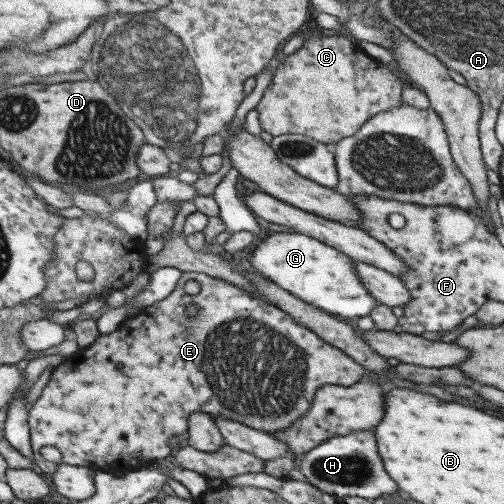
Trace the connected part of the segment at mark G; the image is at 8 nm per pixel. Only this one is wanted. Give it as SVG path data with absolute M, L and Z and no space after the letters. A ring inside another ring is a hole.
M272 233L252 250L250 263L259 273L291 291L299 300L328 314L343 318L367 316L378 304L354 272L355 261L339 249L301 233Z

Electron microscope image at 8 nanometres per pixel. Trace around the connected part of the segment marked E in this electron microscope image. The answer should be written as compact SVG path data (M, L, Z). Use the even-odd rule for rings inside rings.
M204 272L182 273L177 288L165 300L147 307L140 314L128 317L115 332L103 334L88 347L79 348L75 354L66 358L63 363L54 369L49 382L30 408L29 422L35 462L44 473L49 474L55 474L61 464L80 465L113 474L131 473L137 469L149 467L159 459L167 458L173 452L173 447L169 446L169 438L173 438L173 436L186 437L189 430L189 417L193 412L206 412L211 416L223 415L271 434L291 427L293 423L299 420L301 415L307 414L308 408L312 406L312 399L315 398L316 388L321 385L349 386L364 380L364 374L366 374L364 368L357 364L352 357L335 345L321 340L321 337L317 336L316 333L297 324L297 321L284 309L262 299L259 295L254 295L252 292L231 284L229 281L209 276ZM187 280L199 282L201 291L196 295L187 294L185 292ZM189 304L198 306L198 313L194 317L185 314ZM119 363L123 366L121 369L117 369ZM43 446L54 446L61 452L61 461L58 465L45 460L41 456L39 452L41 452Z

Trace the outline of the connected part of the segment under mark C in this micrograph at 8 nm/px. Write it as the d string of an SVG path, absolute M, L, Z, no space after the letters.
M317 28L314 32L301 32L305 37L303 44L301 44L301 48L288 57L285 57L283 63L277 66L272 74L272 80L269 84L268 90L264 91L263 97L256 106L262 127L273 137L281 135L301 135L311 137L316 141L321 141L321 144L336 143L341 139L356 134L356 132L360 130L360 126L365 123L365 121L369 121L371 117L377 115L377 113L385 112L389 109L395 109L397 106L404 104L403 101L401 101L401 90L403 90L404 86L388 69L387 65L368 57L363 52L359 52L359 50L357 50L357 46L353 46L353 44L349 42L348 38L341 38L341 36L316 36L316 32L319 30L320 28Z

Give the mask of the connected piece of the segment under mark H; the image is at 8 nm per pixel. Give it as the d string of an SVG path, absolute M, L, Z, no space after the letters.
M358 430L329 438L309 450L298 470L305 477L305 483L315 486L320 492L341 498L357 496L373 501L385 494L393 494L397 486L381 466L373 434L373 430Z

